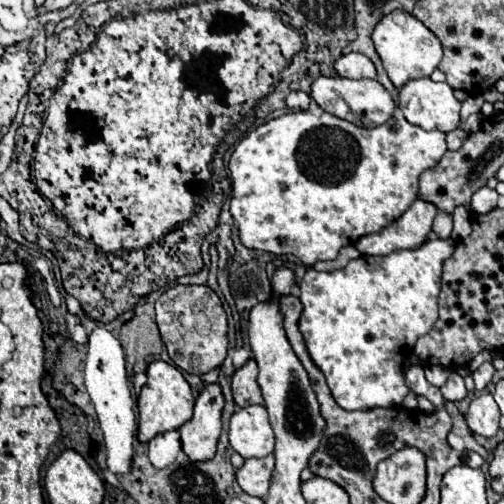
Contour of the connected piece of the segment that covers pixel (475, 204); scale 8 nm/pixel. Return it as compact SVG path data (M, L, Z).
M487 186L479 188L471 198L471 212L477 216L491 212L493 208L497 208L497 198L499 198L499 194L495 190L491 190Z

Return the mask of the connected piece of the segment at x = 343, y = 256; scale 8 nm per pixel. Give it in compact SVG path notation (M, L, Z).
M347 246L347 248L343 248L343 250L339 252L339 256L337 256L335 260L331 260L331 262L317 262L313 268L315 268L315 270L323 270L323 272L341 270L341 268L345 268L351 260L355 260L355 258L359 258L359 256L361 256L361 252L359 252L355 246Z

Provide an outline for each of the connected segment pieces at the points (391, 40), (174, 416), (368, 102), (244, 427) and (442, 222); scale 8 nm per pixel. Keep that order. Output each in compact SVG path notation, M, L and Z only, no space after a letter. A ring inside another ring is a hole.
M393 10L387 16L383 16L373 30L373 42L383 62L383 68L387 70L395 88L401 88L411 78L431 76L443 58L443 48L437 36L405 10Z
M163 360L151 362L147 368L147 384L143 386L139 400L137 400L137 408L139 408L137 438L139 438L139 442L149 442L159 434L179 430L193 416L193 404L195 404L195 396L193 396L191 386L183 378L183 374L175 366L163 362Z
M317 78L311 84L311 98L329 114L349 120L353 124L361 124L361 126L379 126L385 124L395 110L395 102L391 98L391 94L377 82L377 80L349 80L349 78Z
M263 406L239 408L229 424L231 448L247 458L263 458L273 452L275 436Z
M439 212L439 214L435 216L435 222L433 222L433 232L435 232L439 238L449 238L449 236L451 236L451 230L453 230L453 214Z

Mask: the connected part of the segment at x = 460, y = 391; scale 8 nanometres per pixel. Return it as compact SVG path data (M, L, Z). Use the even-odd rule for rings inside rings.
M452 371L449 380L441 386L441 392L447 400L463 400L467 396L467 390L465 390L465 384L463 384L463 376L459 376L457 372Z

